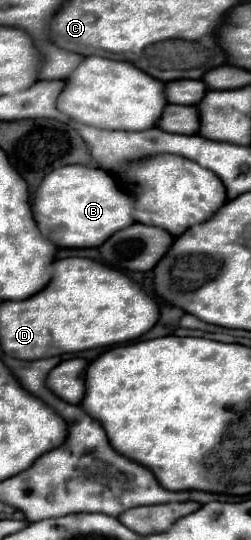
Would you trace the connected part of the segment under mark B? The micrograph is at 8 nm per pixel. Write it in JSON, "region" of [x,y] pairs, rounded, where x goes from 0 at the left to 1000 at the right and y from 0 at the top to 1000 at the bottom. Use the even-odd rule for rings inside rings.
{"region":[[[247,307],[207,315],[151,344],[127,396],[159,430],[231,459],[390,459],[454,430],[534,415],[534,367],[462,348],[454,330],[406,311]]]}

